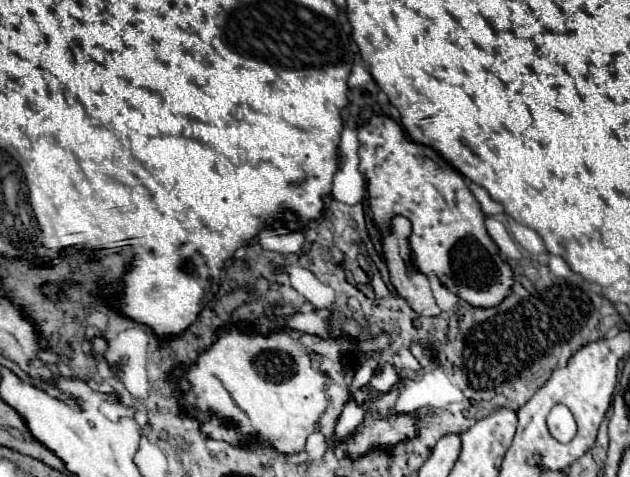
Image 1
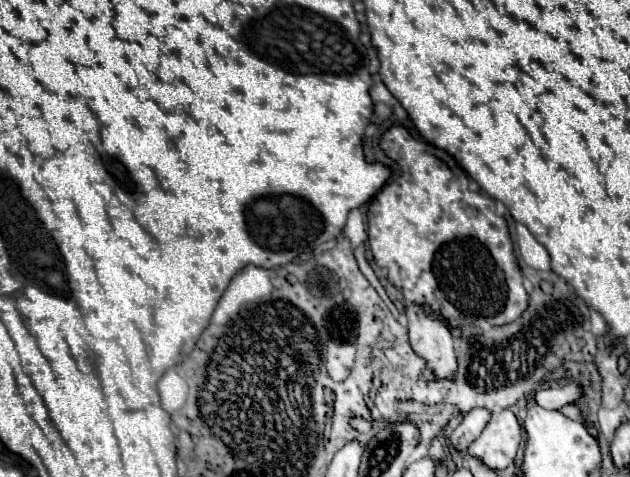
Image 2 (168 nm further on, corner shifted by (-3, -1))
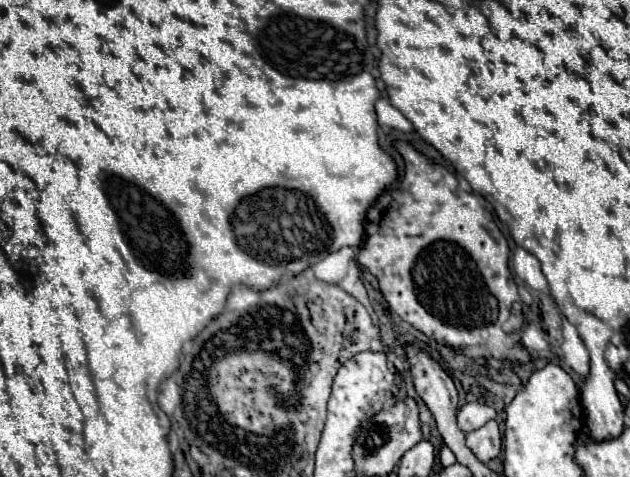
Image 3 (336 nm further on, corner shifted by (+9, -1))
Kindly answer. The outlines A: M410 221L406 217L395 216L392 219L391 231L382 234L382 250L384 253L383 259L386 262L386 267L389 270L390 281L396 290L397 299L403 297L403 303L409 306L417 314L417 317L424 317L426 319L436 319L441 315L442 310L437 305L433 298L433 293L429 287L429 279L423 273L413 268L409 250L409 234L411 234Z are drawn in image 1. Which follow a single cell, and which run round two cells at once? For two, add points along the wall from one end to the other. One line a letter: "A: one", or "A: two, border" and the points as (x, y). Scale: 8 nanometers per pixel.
A: one

